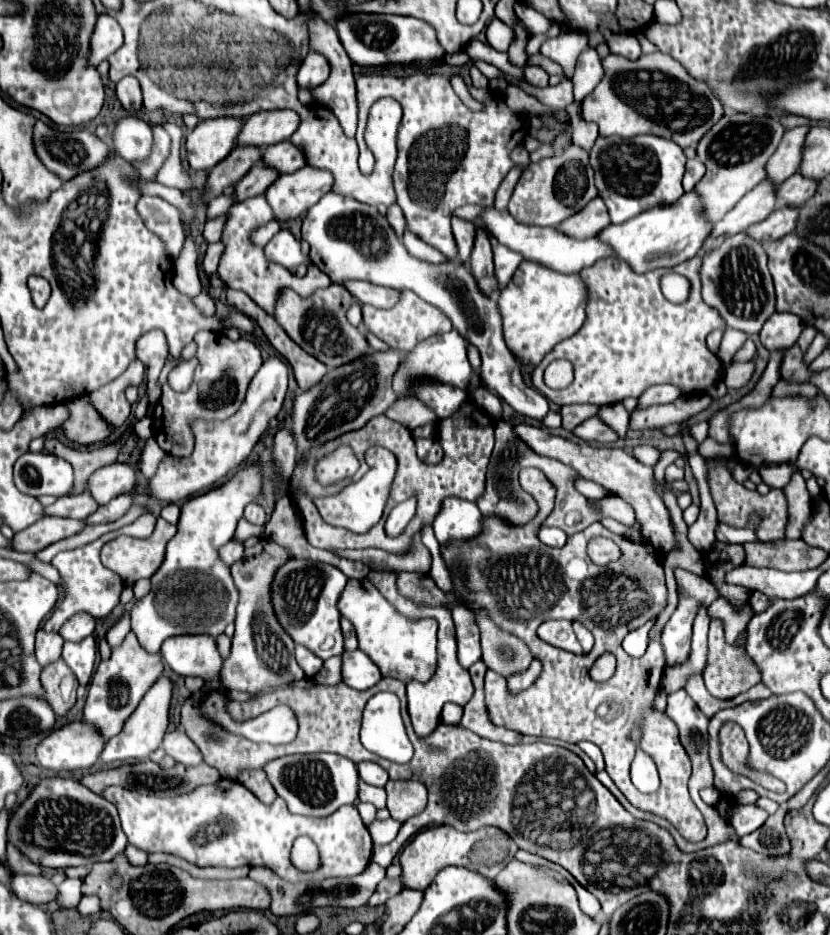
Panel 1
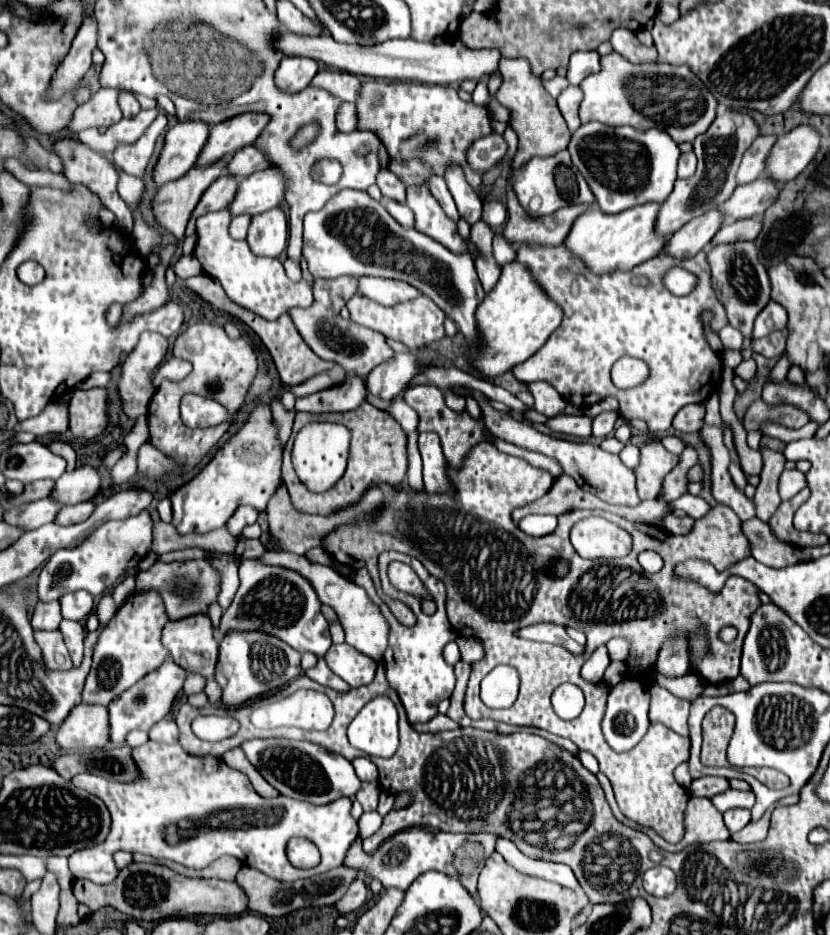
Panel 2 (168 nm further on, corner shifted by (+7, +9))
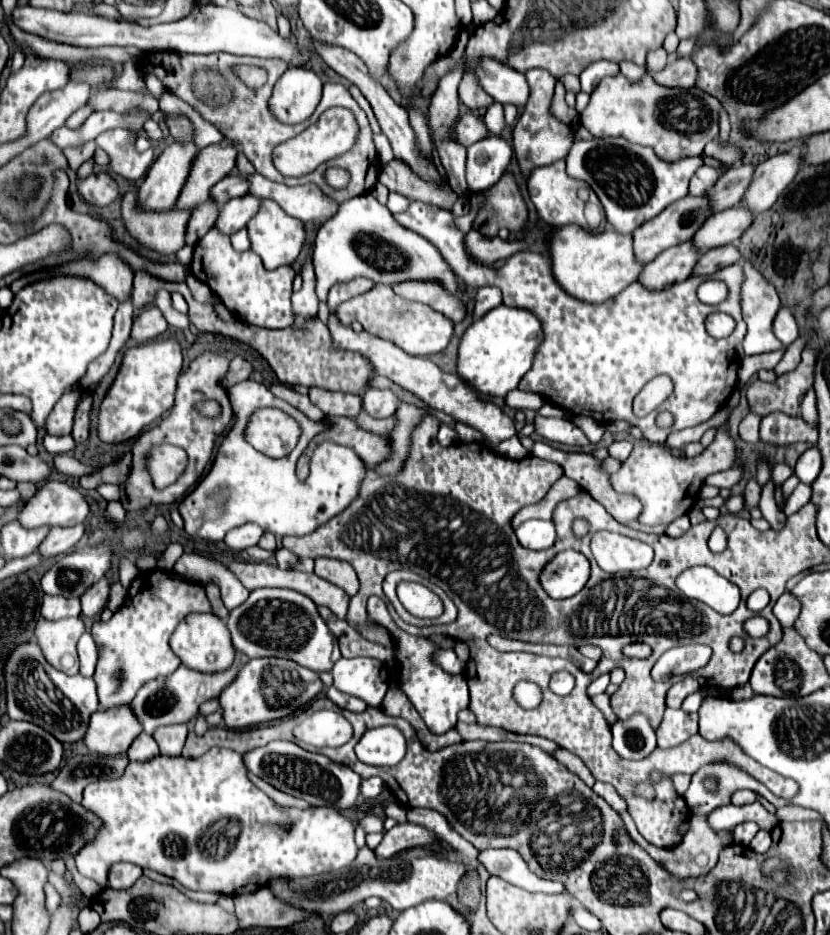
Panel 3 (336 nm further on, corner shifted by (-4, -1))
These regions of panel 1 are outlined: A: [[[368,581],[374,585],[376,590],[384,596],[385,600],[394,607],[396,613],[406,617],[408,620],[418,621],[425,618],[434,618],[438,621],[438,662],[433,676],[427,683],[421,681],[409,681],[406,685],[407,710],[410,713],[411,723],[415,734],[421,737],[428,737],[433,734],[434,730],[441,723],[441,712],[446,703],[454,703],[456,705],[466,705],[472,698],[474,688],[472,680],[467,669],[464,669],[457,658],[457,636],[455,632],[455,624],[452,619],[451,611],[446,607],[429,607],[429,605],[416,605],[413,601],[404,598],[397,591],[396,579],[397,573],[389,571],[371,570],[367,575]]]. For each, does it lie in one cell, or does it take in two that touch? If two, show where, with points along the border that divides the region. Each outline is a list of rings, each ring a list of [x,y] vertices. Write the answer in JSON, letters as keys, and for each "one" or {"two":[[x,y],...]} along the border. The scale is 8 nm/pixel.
{"A":"one"}

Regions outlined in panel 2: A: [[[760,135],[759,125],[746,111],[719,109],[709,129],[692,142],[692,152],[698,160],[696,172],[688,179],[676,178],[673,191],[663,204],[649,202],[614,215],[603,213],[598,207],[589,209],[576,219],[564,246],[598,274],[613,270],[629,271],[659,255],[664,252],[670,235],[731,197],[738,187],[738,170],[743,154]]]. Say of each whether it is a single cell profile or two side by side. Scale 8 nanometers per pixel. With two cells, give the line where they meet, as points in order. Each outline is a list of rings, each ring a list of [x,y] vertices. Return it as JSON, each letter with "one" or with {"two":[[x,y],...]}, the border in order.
{"A":{"two":[[662,204],[658,210],[655,224],[660,234],[668,236]]}}

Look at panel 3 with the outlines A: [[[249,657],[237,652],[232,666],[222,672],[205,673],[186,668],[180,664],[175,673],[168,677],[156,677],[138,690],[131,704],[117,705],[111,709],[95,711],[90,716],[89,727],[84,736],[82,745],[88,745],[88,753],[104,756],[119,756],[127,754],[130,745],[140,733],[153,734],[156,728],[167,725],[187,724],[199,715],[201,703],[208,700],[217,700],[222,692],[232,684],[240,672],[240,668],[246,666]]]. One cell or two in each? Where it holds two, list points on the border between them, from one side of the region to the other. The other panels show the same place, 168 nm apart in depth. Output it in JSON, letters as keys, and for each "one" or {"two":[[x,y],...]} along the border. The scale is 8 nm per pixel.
{"A":{"two":[[131,703],[131,708],[139,720],[143,731]]}}

